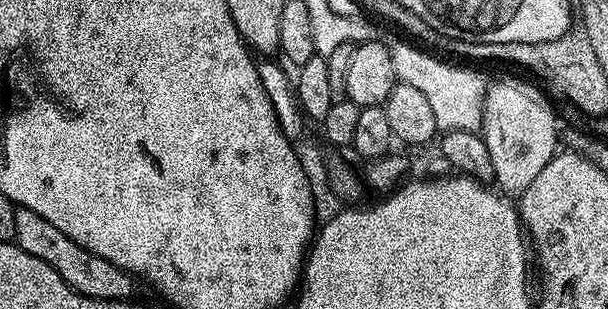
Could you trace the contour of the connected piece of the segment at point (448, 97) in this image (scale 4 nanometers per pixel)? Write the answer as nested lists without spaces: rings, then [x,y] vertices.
[[[392,42],[390,48],[396,80],[421,89],[421,93],[429,97],[429,105],[433,105],[433,117],[437,117],[440,128],[463,127],[473,131],[482,124],[485,87],[479,84],[478,77],[469,68],[438,63],[431,55],[415,55],[414,49],[407,43]]]

